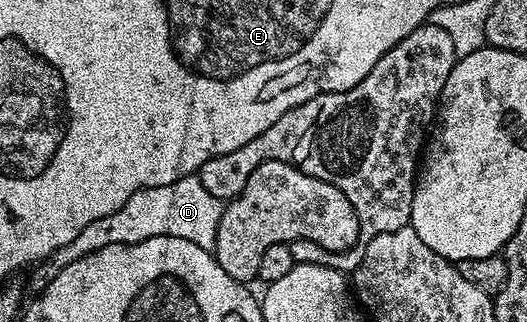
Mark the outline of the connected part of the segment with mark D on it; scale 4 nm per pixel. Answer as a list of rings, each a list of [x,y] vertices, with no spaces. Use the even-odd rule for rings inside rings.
[[[197,174],[172,181],[172,185],[140,189],[132,193],[132,197],[128,197],[128,201],[124,201],[116,213],[84,225],[84,229],[76,233],[73,241],[68,241],[68,245],[60,245],[60,249],[56,249],[56,253],[52,253],[49,259],[37,264],[29,272],[29,294],[35,296],[48,289],[48,281],[52,281],[52,277],[64,265],[72,265],[72,261],[108,245],[139,243],[148,241],[148,237],[184,237],[184,241],[192,241],[195,245],[200,245],[200,249],[213,252],[223,206],[223,200],[212,197],[212,193],[200,185]]]

